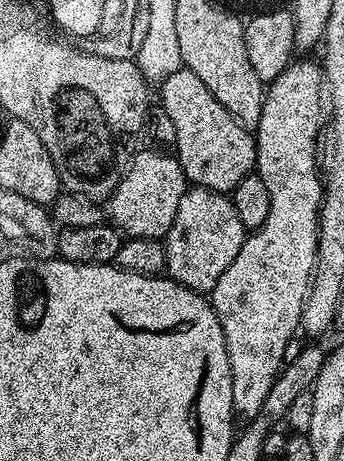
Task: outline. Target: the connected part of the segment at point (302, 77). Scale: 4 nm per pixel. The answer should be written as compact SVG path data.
M292 62L285 73L281 73L281 77L274 79L266 88L259 125L253 131L255 171L269 189L269 217L265 217L265 225L254 228L244 238L241 253L233 257L233 265L221 273L221 281L217 281L217 285L209 292L209 302L217 313L217 321L225 337L225 349L229 353L234 414L244 415L247 421L254 419L261 405L265 405L265 397L269 397L269 389L273 389L275 378L283 370L288 358L287 346L303 322L303 306L307 291L311 288L311 277L315 273L315 254L319 244L323 181L317 166L317 144L324 123L325 80L320 64Z

